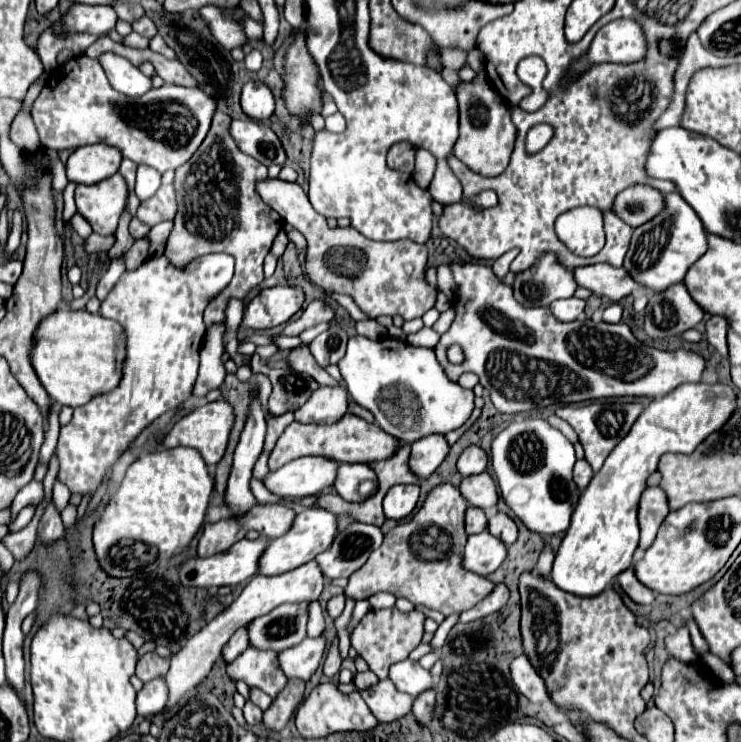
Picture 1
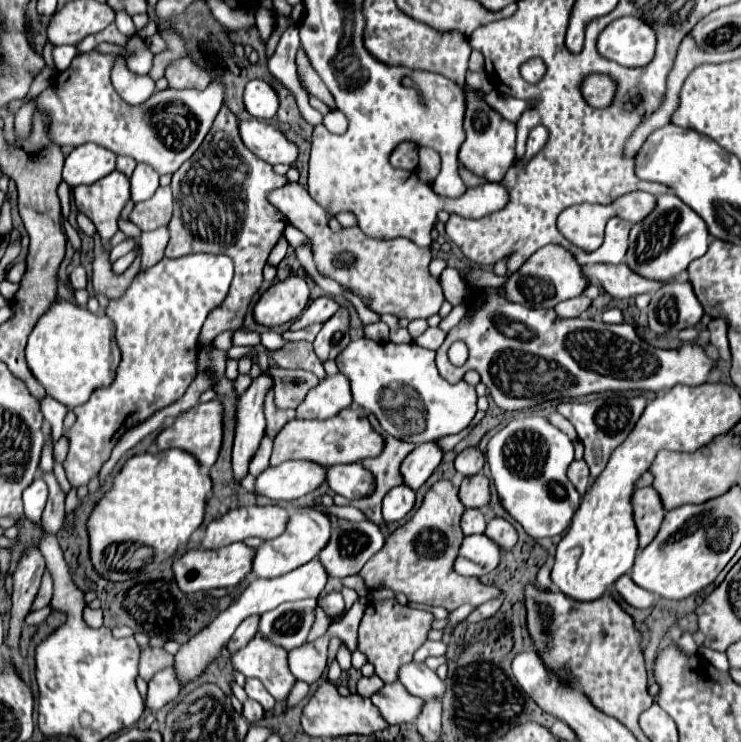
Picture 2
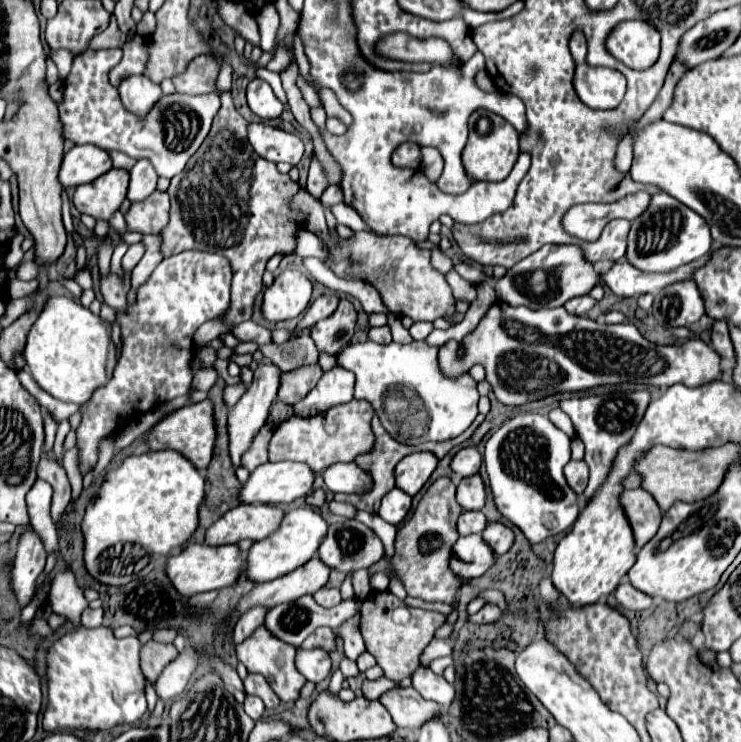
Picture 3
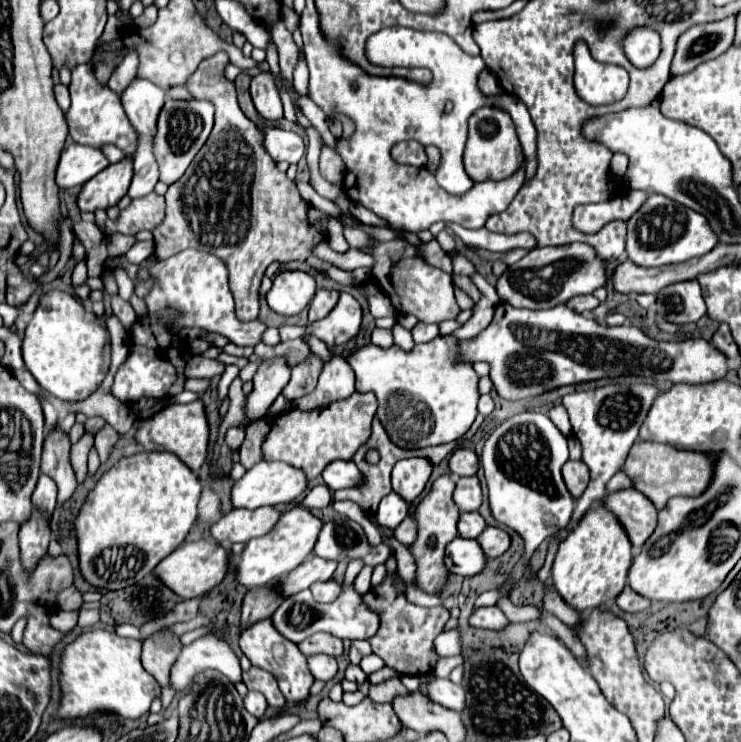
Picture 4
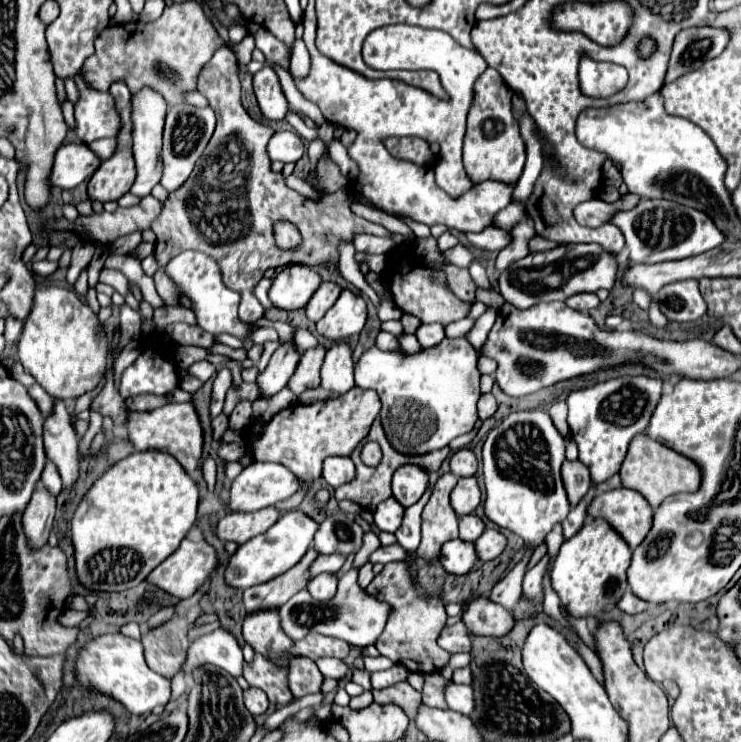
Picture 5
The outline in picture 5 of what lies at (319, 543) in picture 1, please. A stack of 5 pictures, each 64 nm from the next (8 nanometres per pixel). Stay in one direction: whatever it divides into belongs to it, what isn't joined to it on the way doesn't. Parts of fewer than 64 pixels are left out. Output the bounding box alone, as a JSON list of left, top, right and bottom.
[226,510,318,590]

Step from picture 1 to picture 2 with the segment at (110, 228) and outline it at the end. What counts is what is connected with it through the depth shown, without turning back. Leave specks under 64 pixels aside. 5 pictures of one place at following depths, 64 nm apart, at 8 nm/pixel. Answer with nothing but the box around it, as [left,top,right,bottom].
[74,170,130,250]

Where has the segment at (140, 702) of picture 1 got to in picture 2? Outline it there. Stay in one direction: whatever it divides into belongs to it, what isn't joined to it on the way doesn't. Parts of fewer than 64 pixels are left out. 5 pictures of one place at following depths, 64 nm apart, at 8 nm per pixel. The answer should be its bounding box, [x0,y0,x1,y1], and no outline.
[144,668,180,712]

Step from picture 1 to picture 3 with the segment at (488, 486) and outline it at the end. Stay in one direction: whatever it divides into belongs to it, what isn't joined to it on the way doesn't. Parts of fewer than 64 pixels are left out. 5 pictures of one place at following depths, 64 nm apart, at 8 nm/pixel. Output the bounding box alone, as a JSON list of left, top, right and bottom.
[456,474,486,510]

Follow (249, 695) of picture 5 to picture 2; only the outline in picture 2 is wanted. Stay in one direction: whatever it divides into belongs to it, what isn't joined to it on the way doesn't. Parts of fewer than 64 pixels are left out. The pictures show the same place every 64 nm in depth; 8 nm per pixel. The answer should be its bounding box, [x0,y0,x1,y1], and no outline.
[244,700,264,724]

